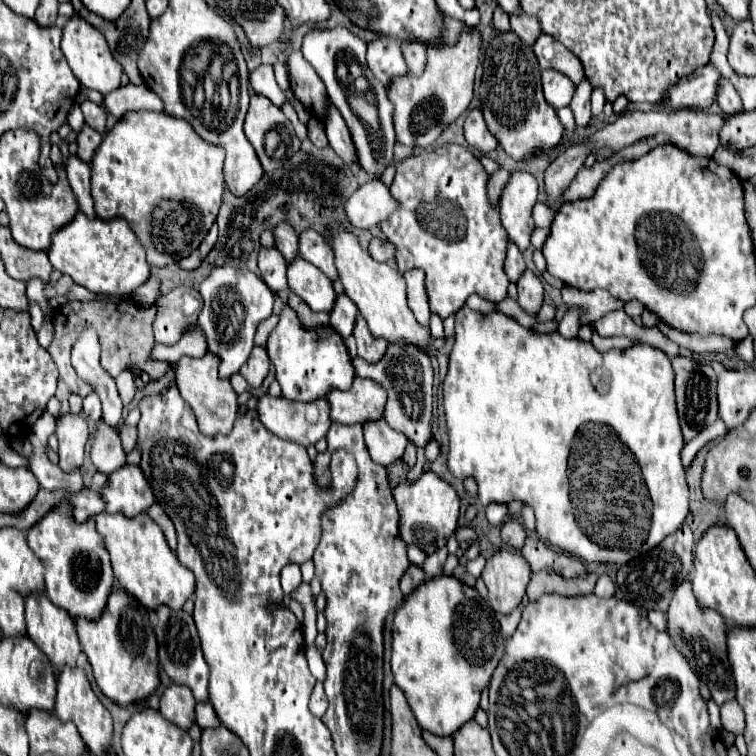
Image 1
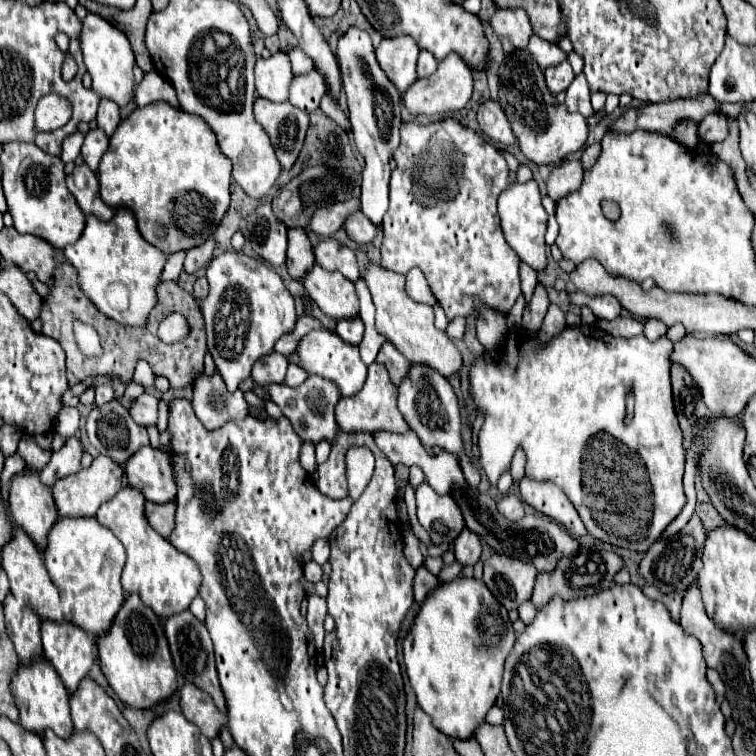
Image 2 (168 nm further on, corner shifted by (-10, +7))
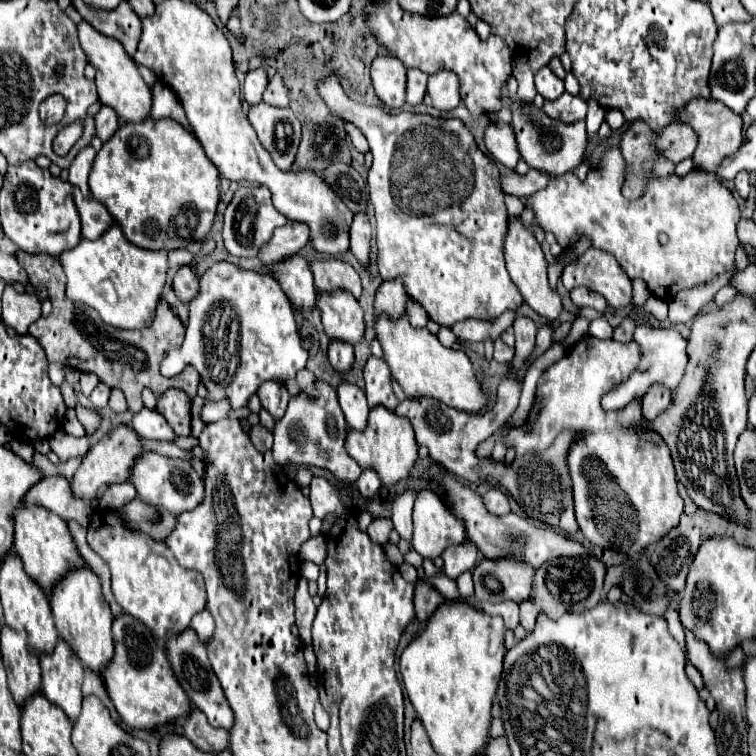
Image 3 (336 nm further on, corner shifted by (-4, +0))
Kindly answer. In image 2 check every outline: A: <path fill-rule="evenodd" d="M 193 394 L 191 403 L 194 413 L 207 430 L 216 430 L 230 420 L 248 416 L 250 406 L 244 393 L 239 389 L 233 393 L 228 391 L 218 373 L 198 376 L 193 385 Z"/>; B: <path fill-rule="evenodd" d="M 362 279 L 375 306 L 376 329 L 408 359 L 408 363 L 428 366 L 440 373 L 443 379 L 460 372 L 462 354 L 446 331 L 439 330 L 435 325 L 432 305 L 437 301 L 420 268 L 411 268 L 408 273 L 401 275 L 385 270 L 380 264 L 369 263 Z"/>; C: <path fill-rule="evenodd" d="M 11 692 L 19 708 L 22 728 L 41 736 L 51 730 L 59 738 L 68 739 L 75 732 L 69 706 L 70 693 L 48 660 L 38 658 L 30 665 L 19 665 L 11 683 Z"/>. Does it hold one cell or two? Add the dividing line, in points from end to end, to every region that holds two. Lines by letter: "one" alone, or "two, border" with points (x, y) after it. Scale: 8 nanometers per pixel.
A: one
B: two, border (405, 275), (403, 284), (405, 292), (415, 301), (426, 302), (431, 305)
C: one

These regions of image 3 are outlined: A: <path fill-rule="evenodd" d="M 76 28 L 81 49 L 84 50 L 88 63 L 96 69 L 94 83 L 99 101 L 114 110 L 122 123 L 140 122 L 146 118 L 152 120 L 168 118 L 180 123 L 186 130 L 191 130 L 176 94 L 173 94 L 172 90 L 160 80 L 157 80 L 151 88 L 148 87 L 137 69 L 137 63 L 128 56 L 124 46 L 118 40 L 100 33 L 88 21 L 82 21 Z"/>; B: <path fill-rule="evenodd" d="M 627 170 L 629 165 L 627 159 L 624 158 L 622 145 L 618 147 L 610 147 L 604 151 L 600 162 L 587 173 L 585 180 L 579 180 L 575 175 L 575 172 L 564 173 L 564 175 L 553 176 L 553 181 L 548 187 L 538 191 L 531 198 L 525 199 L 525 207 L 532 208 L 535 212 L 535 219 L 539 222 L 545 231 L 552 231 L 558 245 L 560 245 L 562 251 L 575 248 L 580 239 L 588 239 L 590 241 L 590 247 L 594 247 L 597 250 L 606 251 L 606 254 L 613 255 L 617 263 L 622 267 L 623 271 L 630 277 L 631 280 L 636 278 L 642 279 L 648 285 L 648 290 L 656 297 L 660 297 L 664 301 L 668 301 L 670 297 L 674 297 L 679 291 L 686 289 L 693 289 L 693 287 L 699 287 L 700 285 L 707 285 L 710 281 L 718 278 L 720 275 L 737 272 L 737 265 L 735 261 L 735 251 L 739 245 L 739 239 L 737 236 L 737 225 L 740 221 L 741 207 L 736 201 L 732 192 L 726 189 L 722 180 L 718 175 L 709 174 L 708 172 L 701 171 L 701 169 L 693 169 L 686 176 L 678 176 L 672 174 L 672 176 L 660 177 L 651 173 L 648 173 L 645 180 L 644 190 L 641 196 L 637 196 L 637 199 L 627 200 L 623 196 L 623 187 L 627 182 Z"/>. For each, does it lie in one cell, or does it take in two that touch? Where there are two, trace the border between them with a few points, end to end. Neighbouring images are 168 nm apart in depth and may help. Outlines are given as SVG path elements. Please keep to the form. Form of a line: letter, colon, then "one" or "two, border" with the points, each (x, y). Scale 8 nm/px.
A: two, border (151, 88), (151, 103), (149, 117)
B: one

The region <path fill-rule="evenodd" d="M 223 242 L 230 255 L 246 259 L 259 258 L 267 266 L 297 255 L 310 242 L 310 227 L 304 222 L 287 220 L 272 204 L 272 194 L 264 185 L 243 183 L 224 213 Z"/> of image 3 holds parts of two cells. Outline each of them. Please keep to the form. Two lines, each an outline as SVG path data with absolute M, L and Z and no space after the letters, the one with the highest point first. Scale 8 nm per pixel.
M243 183L239 186L224 213L223 242L230 255L246 259L259 258L275 229L283 227L287 218L272 204L272 194L264 185Z
M287 220L283 227L275 229L271 242L267 243L259 259L271 267L281 259L297 255L310 242L310 227L304 222Z

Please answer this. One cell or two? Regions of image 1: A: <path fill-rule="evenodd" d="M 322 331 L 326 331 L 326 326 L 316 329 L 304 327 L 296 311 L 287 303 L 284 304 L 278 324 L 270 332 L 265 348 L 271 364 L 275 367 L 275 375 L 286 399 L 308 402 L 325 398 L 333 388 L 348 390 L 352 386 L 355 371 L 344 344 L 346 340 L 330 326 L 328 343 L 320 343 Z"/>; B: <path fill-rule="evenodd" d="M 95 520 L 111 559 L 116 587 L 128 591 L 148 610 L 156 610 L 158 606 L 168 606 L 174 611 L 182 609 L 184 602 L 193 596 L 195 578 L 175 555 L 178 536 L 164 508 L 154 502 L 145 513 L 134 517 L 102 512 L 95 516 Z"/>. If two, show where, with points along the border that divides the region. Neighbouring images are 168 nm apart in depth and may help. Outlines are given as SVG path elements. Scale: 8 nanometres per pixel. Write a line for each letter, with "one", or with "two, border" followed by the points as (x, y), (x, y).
A: one
B: two, border (145, 511), (160, 528), (167, 544), (174, 551)

